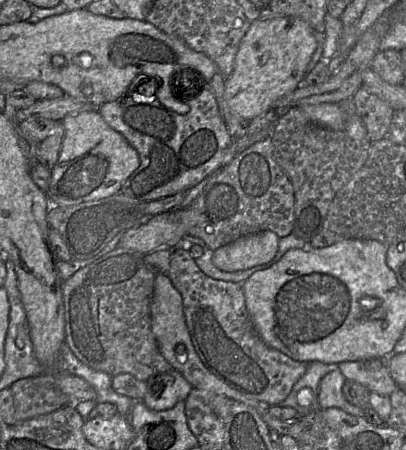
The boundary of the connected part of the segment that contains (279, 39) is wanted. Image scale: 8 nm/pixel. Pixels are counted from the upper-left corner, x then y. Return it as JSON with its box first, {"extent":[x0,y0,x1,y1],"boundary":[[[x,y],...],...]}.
{"extent":[225,16,316,121],"boundary":[[[285,16],[251,22],[239,44],[234,70],[225,78],[226,104],[249,121],[273,109],[277,99],[303,83],[316,48],[315,30],[300,18]]]}

